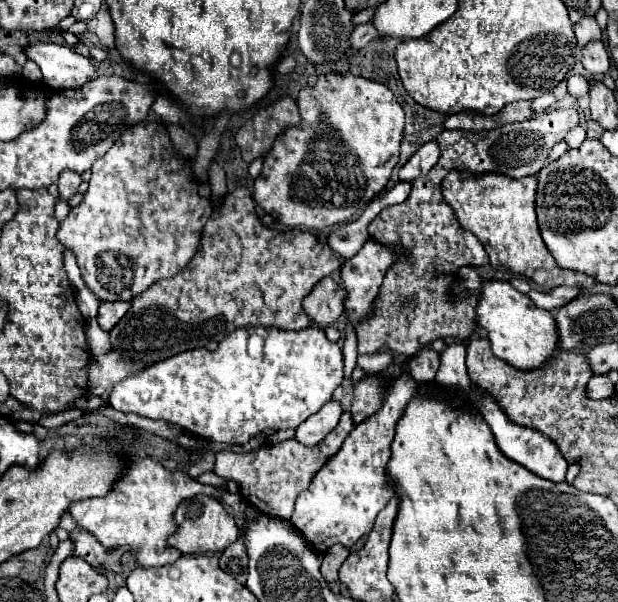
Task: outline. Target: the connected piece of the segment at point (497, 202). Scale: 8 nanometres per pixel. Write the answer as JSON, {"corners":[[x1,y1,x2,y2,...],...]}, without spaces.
{"corners":[[450,171,446,181,442,183,442,191,460,227,474,233,480,239,480,243,484,245,490,257,490,265,494,269,526,275,528,279,532,279,536,285,544,287,546,291,552,291,554,287,560,287,560,285,582,287,584,291,590,291,596,285,592,277,558,267,554,257,546,249,540,237,540,227,538,227,536,209,534,209,536,177,508,179,502,175,486,173,486,175,470,175,462,179,458,171]]}

